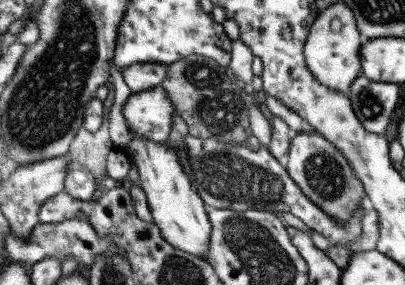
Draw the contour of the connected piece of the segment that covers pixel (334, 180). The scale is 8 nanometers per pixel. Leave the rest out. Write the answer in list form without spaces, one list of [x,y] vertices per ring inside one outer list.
[[[318,131],[296,133],[292,138],[286,168],[302,191],[323,207],[327,214],[336,218],[338,224],[346,225],[346,222],[351,221],[352,216],[361,207],[361,198],[366,195],[363,182],[359,180],[355,169],[342,151]]]

